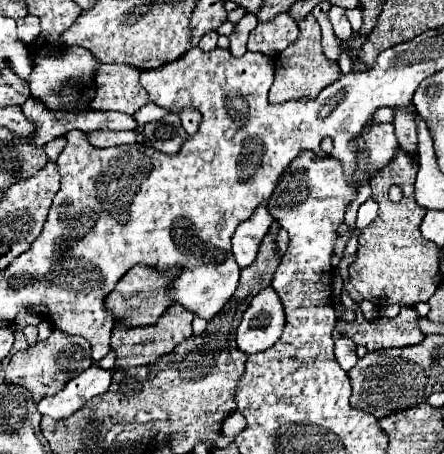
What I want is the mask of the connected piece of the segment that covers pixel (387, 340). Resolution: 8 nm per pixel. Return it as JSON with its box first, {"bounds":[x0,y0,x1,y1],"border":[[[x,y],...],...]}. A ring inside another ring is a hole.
{"bounds":[336,306,426,352],"border":[[[402,306],[396,318],[378,318],[374,322],[352,322],[346,324],[338,320],[336,328],[342,336],[348,336],[356,346],[366,346],[370,352],[382,348],[404,348],[420,344],[426,336],[418,328],[418,314],[412,306]]]}

